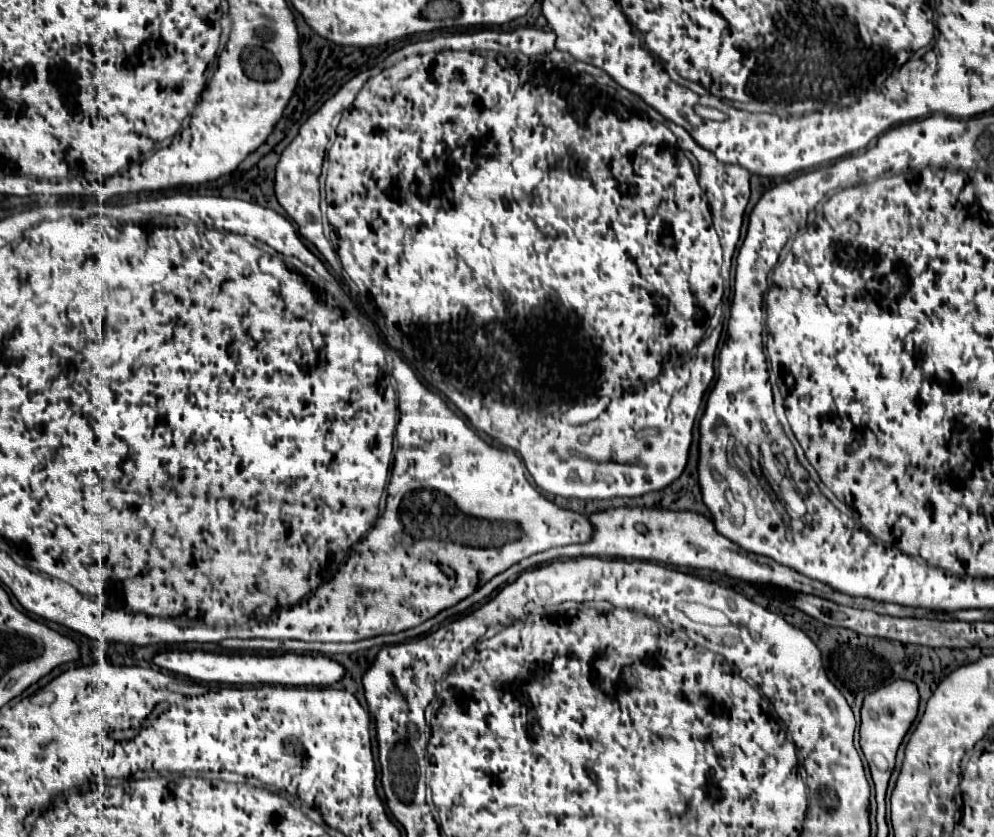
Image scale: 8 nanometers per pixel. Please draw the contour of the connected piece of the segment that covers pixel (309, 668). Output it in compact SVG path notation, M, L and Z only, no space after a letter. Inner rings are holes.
M165 651L153 657L153 663L169 673L185 675L195 681L217 681L229 685L285 685L285 687L327 687L337 683L345 669L325 655L239 655L239 653L209 653L209 651Z

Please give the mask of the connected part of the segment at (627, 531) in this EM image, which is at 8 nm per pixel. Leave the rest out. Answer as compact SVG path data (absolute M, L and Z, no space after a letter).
M621 507L621 509L607 509L601 513L593 513L589 517L595 523L595 535L589 543L585 545L569 545L569 547L557 547L549 549L545 553L537 553L529 557L523 563L515 565L515 575L521 573L523 569L531 569L539 563L553 561L559 557L621 557L621 559L643 559L643 561L655 561L655 563L665 563L665 565L677 565L677 567L695 567L695 569L709 569L709 571L719 571L727 573L737 579L745 579L749 583L773 583L787 587L791 591L801 591L801 593L811 593L825 597L833 603L839 605L849 605L857 609L869 609L877 611L883 615L891 617L925 617L925 619L937 619L937 621L957 621L965 617L965 613L945 613L945 611L927 611L927 609L915 609L915 607L903 607L895 603L879 603L873 599L865 597L849 597L839 591L833 591L829 585L807 579L799 575L797 571L777 565L769 557L753 555L743 551L739 545L723 537L721 533L715 531L713 521L693 513L693 511L661 511L661 509L647 509L647 507Z

